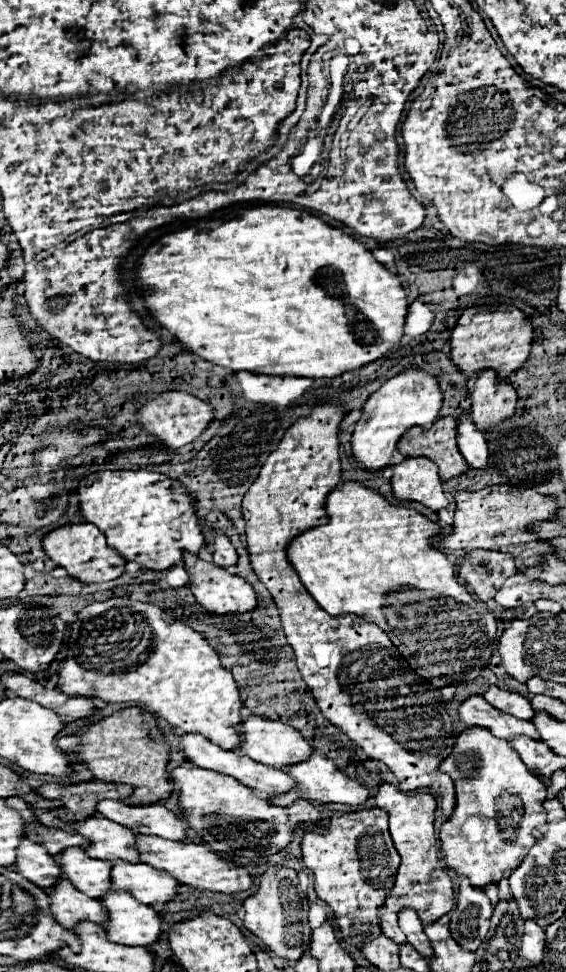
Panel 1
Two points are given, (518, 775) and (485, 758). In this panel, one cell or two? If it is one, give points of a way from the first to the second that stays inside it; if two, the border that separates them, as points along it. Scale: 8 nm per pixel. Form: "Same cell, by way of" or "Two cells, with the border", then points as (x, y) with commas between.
Same cell, by way of (502, 761)

